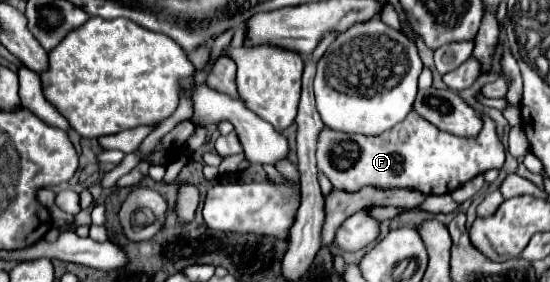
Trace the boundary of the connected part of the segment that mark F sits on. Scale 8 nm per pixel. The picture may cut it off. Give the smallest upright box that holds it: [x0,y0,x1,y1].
[317,111,505,195]

